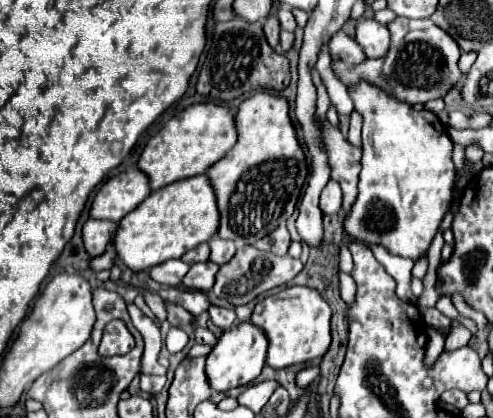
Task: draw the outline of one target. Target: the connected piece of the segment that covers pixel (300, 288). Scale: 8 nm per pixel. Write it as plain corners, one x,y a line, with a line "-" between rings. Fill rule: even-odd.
292,285
278,295
262,299
250,321
262,327
268,335
268,359
266,363
274,369
284,369
294,363
306,363
316,357
322,357
330,347
330,305
322,299
316,289
304,285

